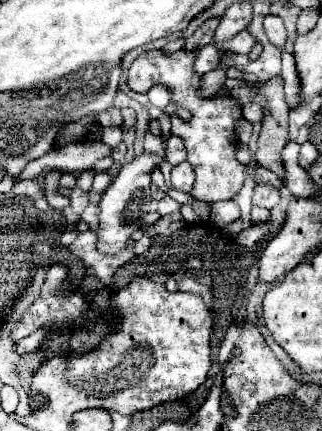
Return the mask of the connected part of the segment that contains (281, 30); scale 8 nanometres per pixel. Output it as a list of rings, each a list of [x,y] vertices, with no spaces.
[[[265,16],[263,28],[267,32],[269,42],[275,44],[277,48],[283,48],[283,44],[285,44],[285,26],[283,26],[283,20],[279,16]]]

